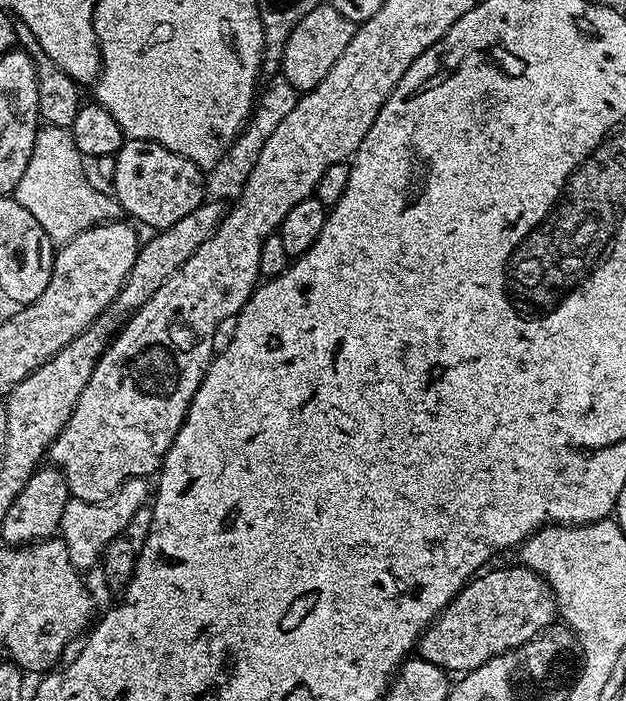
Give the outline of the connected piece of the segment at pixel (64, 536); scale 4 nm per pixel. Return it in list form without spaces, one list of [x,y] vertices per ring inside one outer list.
[[[135,476],[126,482],[108,500],[98,502],[86,502],[69,498],[66,502],[66,510],[62,510],[62,522],[58,529],[59,539],[63,540],[66,550],[70,554],[70,562],[81,574],[88,574],[92,567],[101,563],[104,551],[114,538],[118,538],[124,531],[124,527],[140,512],[140,507],[147,505],[150,500],[150,484],[142,476]]]

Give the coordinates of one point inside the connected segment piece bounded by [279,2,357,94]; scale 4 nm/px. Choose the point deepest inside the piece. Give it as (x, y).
(315, 43)

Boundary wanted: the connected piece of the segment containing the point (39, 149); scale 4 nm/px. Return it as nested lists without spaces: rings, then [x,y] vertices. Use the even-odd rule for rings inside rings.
[[[43,125],[37,131],[26,171],[12,193],[17,202],[37,218],[55,243],[64,243],[94,225],[112,223],[123,217],[123,208],[116,198],[111,193],[97,191],[90,176],[88,180],[84,164],[85,159],[68,128]]]

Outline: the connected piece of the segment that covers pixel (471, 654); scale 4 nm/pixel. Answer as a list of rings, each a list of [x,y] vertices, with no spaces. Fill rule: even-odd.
[[[489,567],[473,576],[420,635],[419,659],[434,662],[434,666],[449,674],[473,672],[496,656],[523,649],[534,637],[552,627],[558,616],[552,588],[540,573],[515,567]]]

